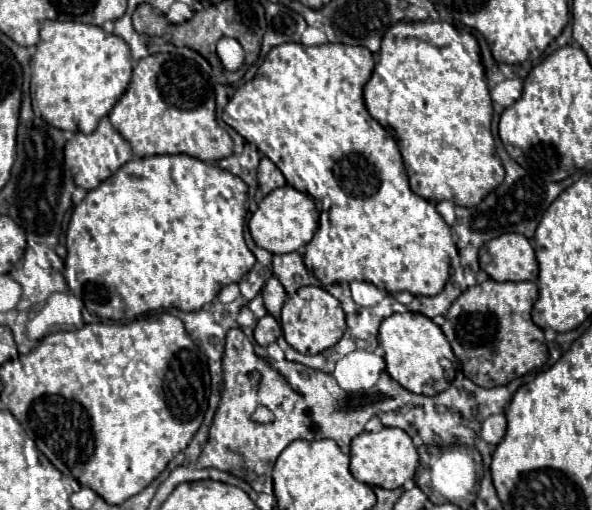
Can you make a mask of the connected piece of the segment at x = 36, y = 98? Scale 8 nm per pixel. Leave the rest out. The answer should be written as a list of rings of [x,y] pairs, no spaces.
[[[45,21],[41,27],[41,41],[31,57],[30,97],[37,117],[61,131],[95,131],[101,117],[105,117],[119,97],[125,93],[131,79],[129,45],[105,33],[97,25],[75,21]]]

